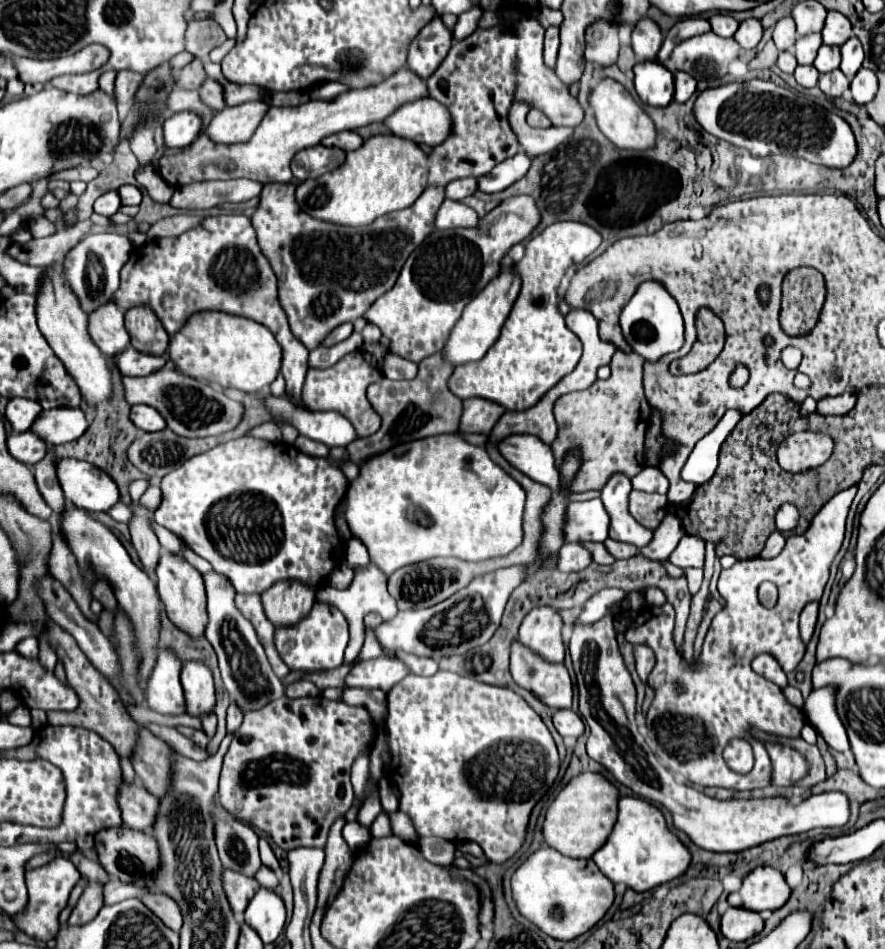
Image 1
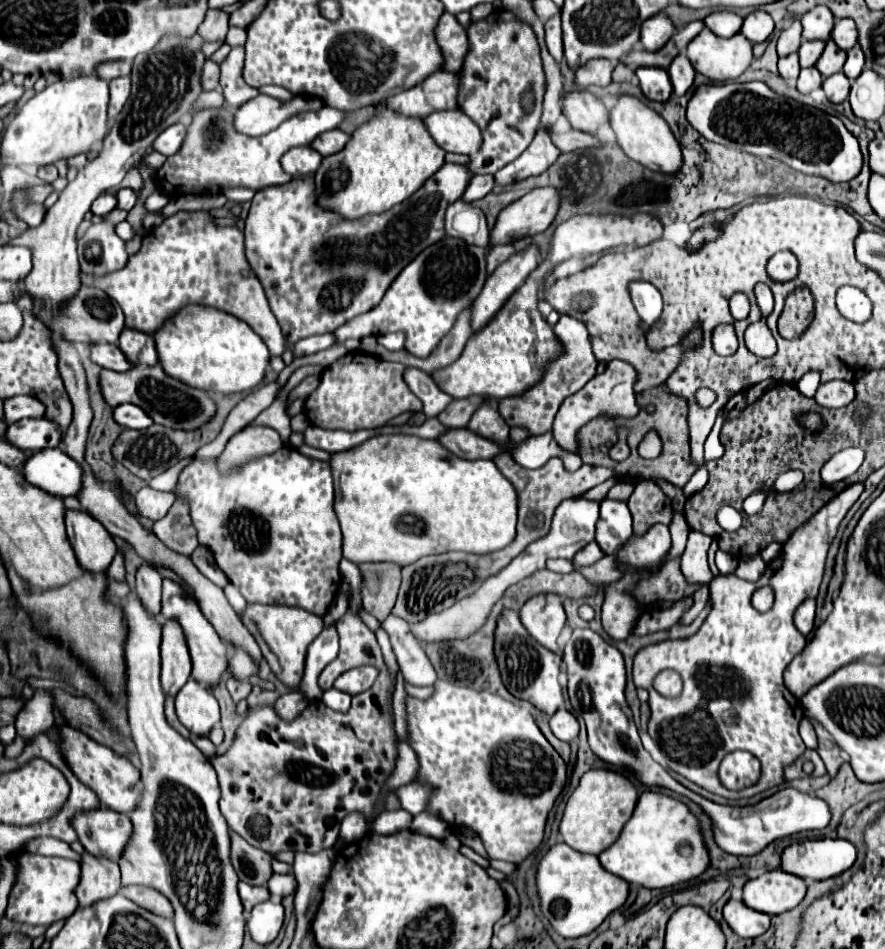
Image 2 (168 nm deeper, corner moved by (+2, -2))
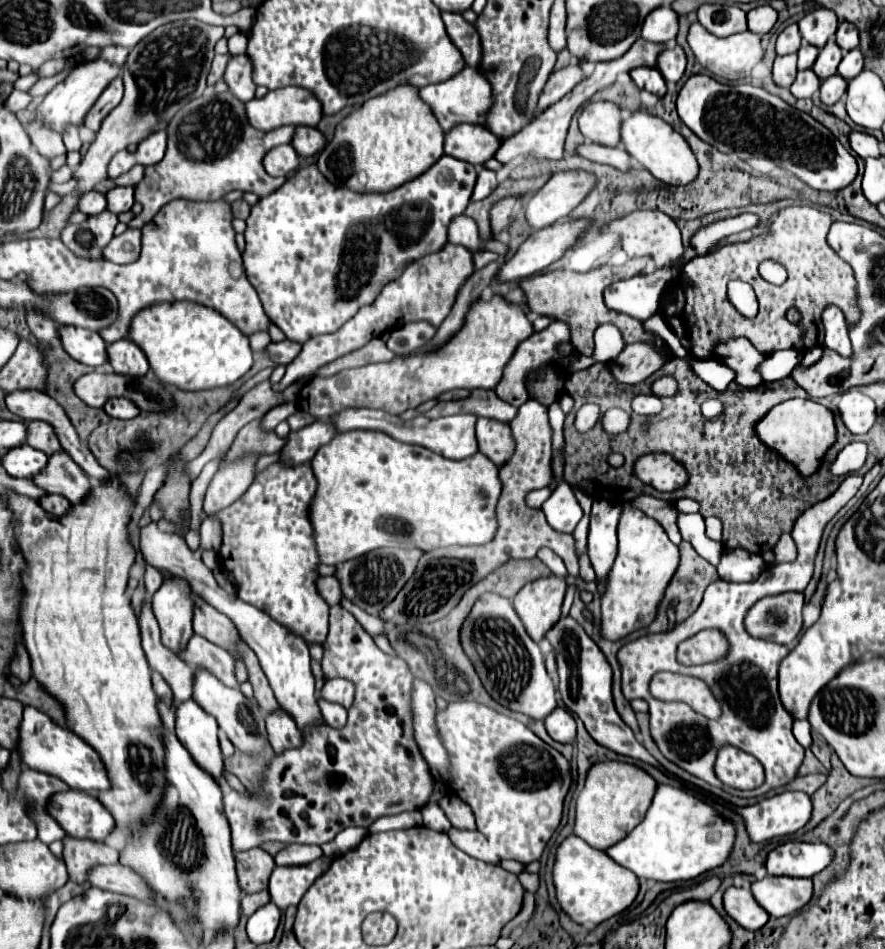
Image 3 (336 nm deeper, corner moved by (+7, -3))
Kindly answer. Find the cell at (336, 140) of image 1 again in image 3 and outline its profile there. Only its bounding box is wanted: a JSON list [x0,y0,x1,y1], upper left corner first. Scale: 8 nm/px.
[291,126,327,158]

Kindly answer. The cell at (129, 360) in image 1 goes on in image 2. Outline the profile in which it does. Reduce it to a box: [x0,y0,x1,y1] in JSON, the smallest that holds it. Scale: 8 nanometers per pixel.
[88,343,132,371]

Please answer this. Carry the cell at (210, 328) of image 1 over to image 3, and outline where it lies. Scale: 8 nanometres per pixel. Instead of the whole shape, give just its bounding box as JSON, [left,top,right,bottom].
[131,302,253,390]

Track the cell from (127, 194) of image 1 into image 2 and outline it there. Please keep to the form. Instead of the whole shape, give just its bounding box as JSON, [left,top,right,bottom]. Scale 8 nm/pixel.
[116,189,136,211]

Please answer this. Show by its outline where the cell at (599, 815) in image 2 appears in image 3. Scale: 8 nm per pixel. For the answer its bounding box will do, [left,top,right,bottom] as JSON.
[573,762,657,850]

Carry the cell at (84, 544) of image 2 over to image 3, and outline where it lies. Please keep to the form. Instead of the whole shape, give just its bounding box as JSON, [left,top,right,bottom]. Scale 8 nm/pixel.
[39,494,71,516]

